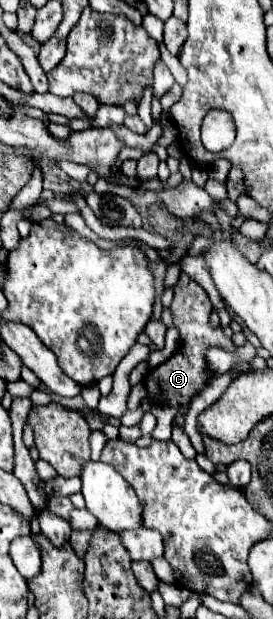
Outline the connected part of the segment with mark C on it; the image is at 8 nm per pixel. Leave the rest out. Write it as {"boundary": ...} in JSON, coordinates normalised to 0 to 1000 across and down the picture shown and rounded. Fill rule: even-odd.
{"boundary":[[[659,443],[652,456],[637,459],[637,485],[623,491],[623,501],[630,501],[637,527],[659,533],[659,556],[667,559],[630,572],[630,578],[615,578],[601,588],[564,595],[535,607],[527,620],[542,630],[542,643],[557,649],[571,649],[579,656],[689,656],[703,640],[725,637],[762,620],[769,598],[762,598],[762,588],[747,578],[755,562],[762,559],[806,559],[835,569],[850,569],[864,562],[857,562],[850,549],[821,543],[813,530],[769,527],[769,520],[762,520],[769,504],[777,504],[769,481],[747,472],[747,465],[718,452],[703,452],[696,446]]]}

